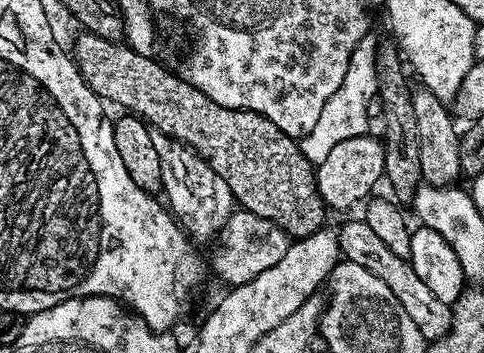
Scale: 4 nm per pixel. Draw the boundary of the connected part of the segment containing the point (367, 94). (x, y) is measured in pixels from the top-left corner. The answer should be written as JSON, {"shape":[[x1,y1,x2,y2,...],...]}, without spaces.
{"shape":[[369,38,361,39,348,61,348,73,344,73,344,81,332,97,328,97,328,105,320,112,320,118,312,133,303,135,300,146,304,157,312,164,319,165,328,157,331,149,336,143,344,141,345,138,356,137,367,134,368,125,371,119,368,115,368,101,371,101,378,94,378,57,375,44,370,44]]}

